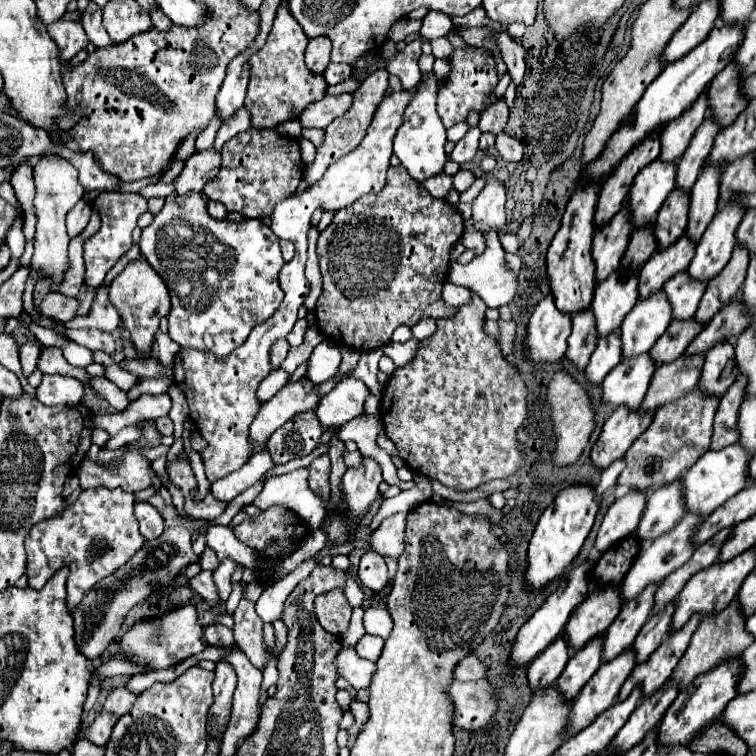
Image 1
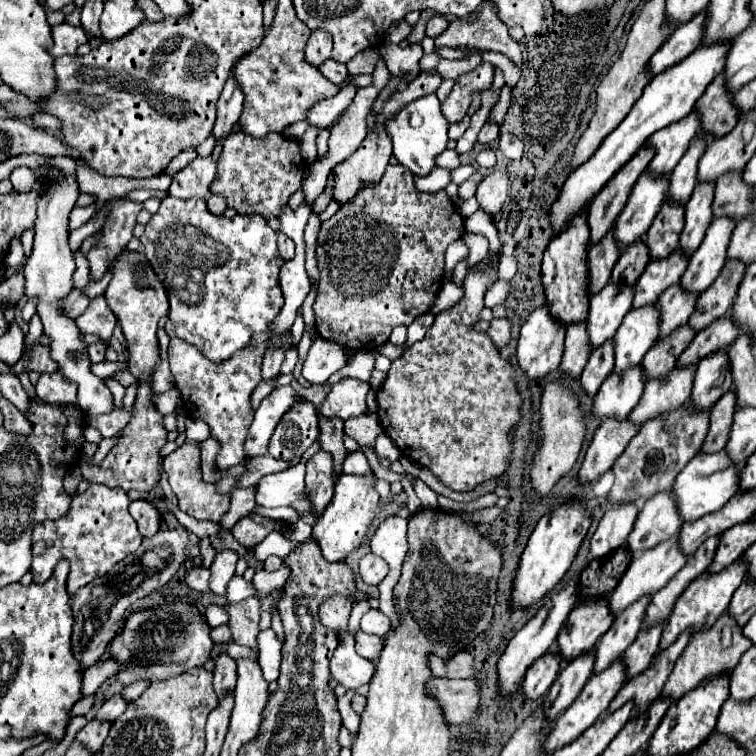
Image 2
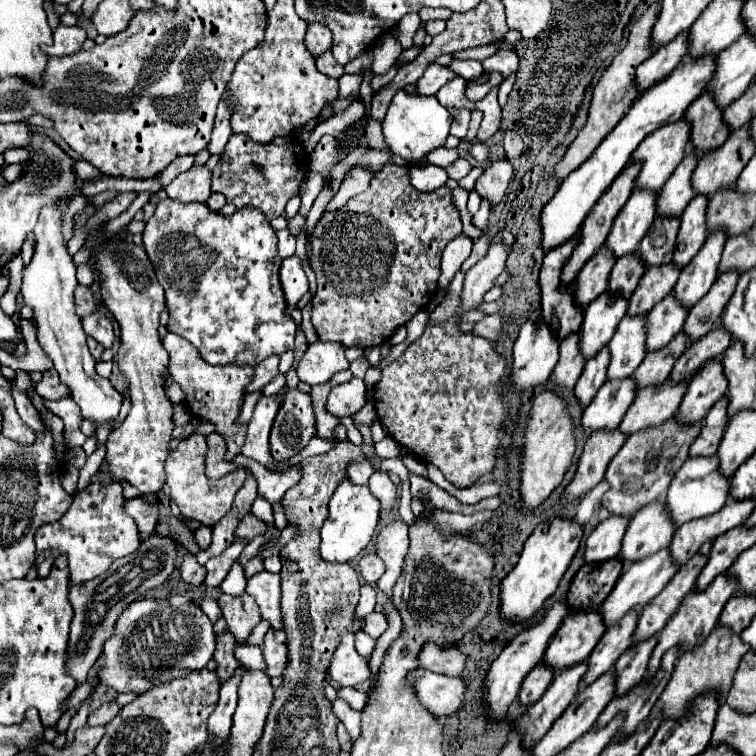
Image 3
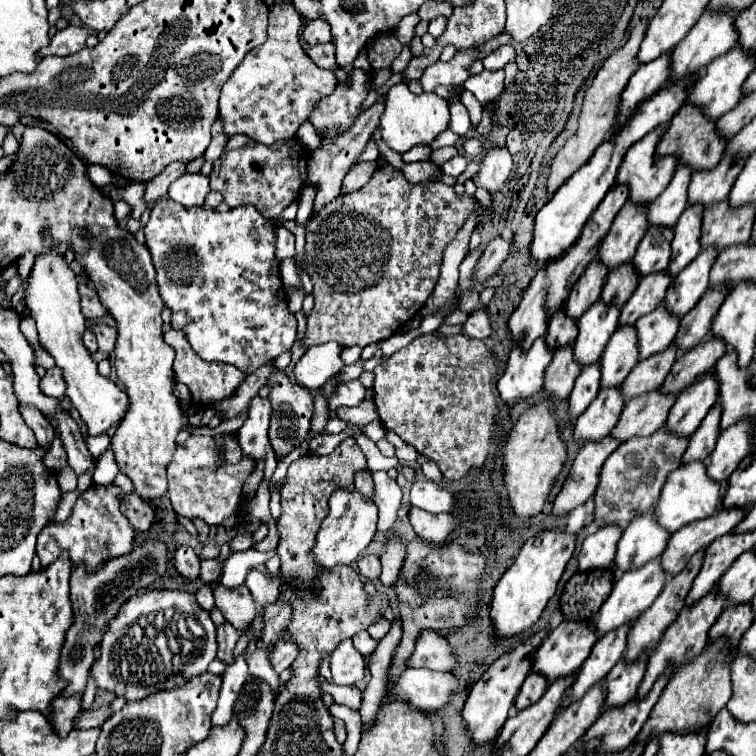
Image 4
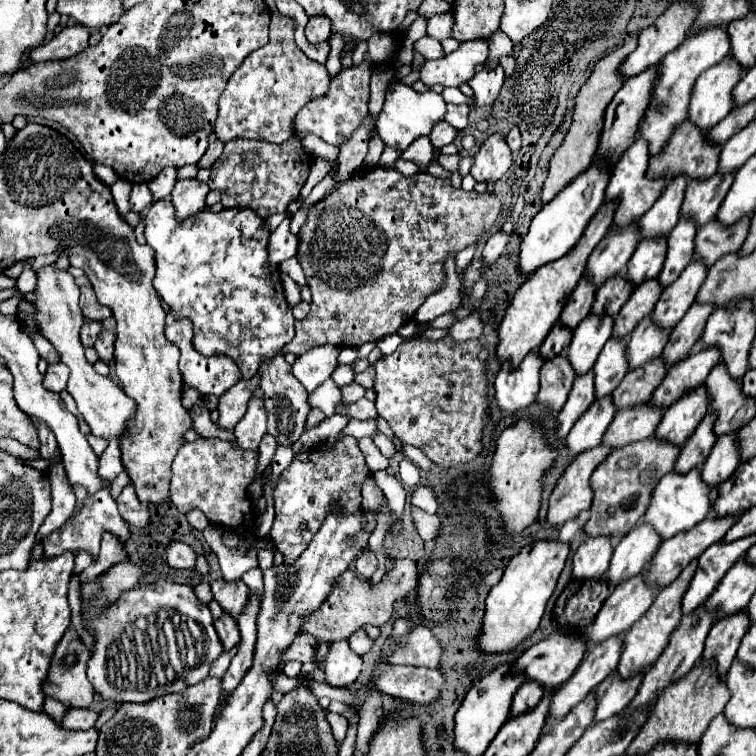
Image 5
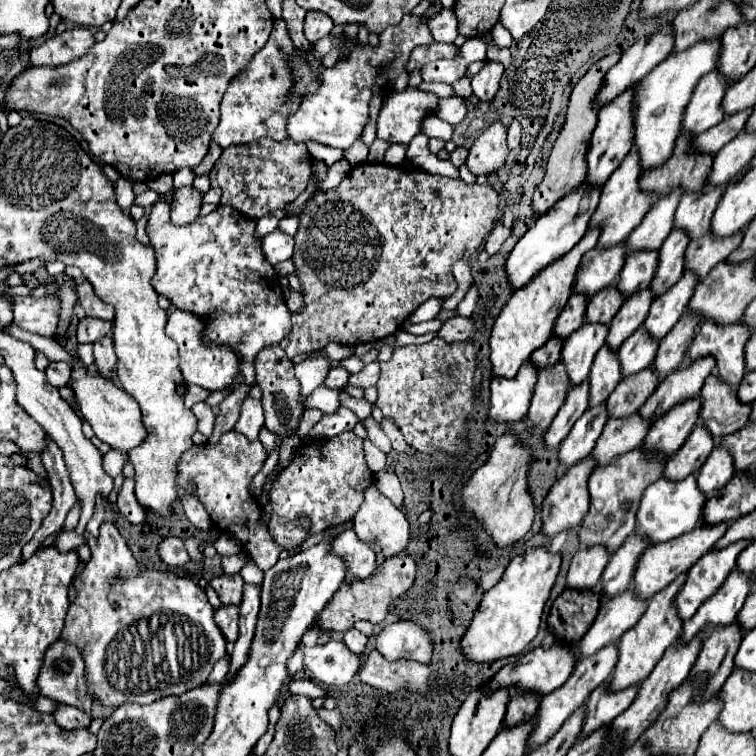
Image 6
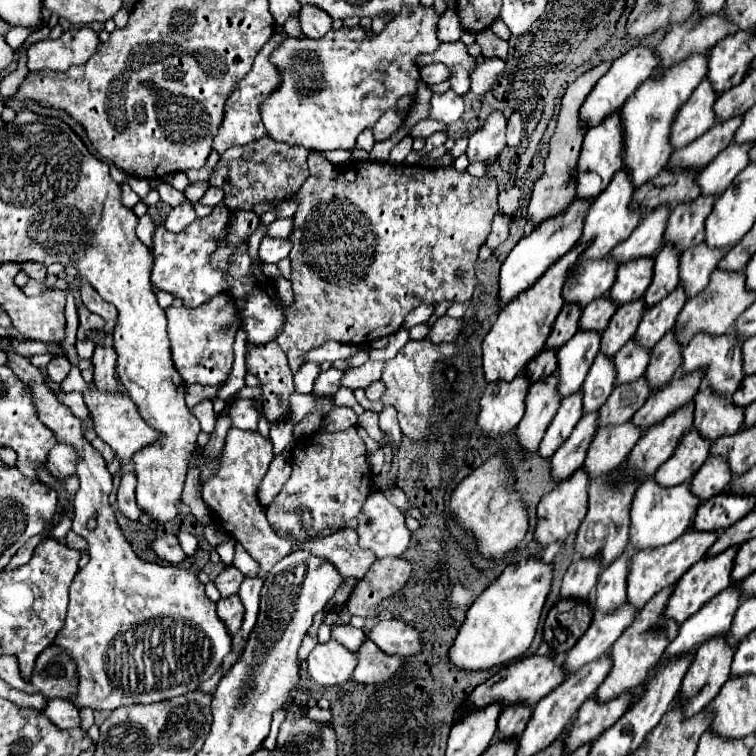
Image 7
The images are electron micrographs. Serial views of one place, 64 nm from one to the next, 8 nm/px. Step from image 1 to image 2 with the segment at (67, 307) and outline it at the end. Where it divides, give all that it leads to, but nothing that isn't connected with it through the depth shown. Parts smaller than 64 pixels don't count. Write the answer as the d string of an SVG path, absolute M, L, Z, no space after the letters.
M72 290L72 292L60 302L60 306L64 308L64 314L66 314L68 318L78 318L80 314L84 314L84 310L88 308L88 304L90 304L90 300L88 300L80 290Z

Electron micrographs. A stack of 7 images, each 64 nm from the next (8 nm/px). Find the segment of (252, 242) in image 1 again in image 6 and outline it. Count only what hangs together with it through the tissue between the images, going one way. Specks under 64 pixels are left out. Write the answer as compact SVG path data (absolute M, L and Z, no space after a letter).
M156 202L148 214L146 234L150 238L150 246L156 250L156 274L152 278L154 290L168 298L176 308L200 316L204 324L202 340L212 346L230 346L234 354L240 358L240 372L246 384L254 384L254 358L262 348L276 346L290 332L292 312L284 302L284 292L274 272L274 266L266 262L262 252L262 238L256 236L256 220L244 216L242 212L220 206L208 216L198 216L190 224L176 226L170 220L170 204Z

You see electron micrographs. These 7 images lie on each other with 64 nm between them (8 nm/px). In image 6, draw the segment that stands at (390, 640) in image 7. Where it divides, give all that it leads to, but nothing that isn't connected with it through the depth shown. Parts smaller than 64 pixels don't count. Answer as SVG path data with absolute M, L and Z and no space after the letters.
M400 620L400 622L394 622L394 624L386 626L384 632L376 636L376 650L390 662L404 658L404 660L416 660L420 664L430 664L434 648L432 648L432 640L430 640L430 636L428 636L428 632L424 628L420 628L414 622Z

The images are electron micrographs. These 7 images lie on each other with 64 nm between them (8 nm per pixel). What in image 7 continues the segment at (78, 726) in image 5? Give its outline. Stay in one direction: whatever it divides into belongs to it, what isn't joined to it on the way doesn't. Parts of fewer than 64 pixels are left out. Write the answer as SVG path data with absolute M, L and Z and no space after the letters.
M54 698L48 702L44 714L58 726L58 728L76 728L80 726L80 712L76 710L76 706L72 702Z

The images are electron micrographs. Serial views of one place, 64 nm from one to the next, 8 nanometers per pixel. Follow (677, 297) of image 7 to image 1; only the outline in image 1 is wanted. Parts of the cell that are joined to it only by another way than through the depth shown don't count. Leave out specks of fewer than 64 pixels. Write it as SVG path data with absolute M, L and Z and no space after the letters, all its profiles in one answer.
M732 200L732 204L716 212L712 224L696 246L696 256L688 266L690 276L708 282L728 264L732 250L736 248L736 228L744 212L746 210L738 200Z

